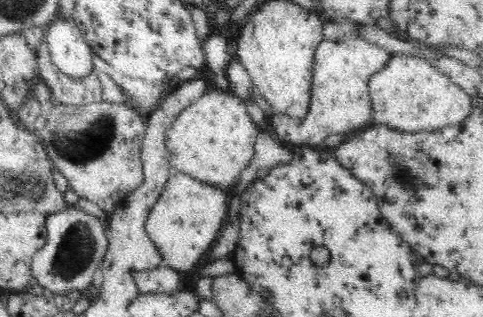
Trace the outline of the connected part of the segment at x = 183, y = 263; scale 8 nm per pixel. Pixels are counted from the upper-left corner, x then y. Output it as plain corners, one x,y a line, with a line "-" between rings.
172,174
158,204
150,208
146,232
162,255
163,265
182,274
191,274
208,256
228,214
228,196
220,188
194,180
188,174

